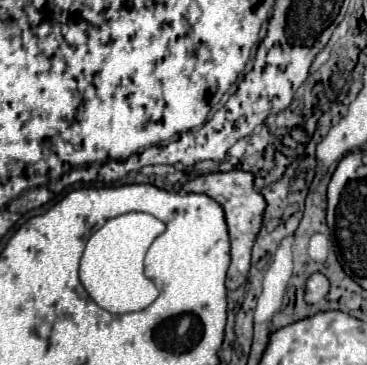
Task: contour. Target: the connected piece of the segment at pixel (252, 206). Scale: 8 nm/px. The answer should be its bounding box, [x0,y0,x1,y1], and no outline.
[184,170,266,290]

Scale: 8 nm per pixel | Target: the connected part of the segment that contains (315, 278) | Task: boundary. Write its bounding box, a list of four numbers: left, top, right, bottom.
[306,274,330,304]

